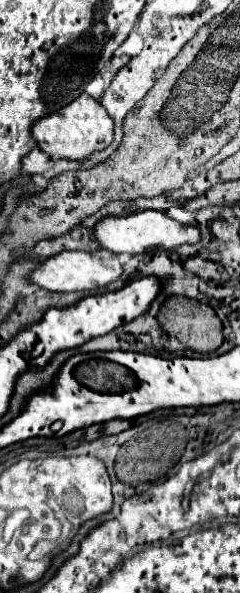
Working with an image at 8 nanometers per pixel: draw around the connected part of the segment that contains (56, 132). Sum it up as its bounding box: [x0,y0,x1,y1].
[33,94,113,162]

